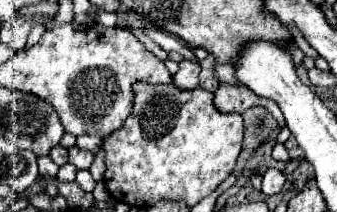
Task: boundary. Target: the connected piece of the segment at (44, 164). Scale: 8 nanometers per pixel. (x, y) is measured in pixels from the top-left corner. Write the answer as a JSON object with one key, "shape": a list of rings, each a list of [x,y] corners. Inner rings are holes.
{"shape":[[[39,157],[39,175],[43,177],[55,177],[59,167],[51,161],[51,157]]]}

